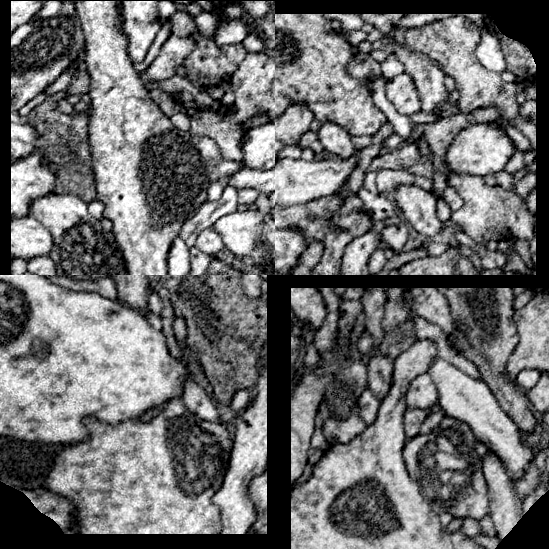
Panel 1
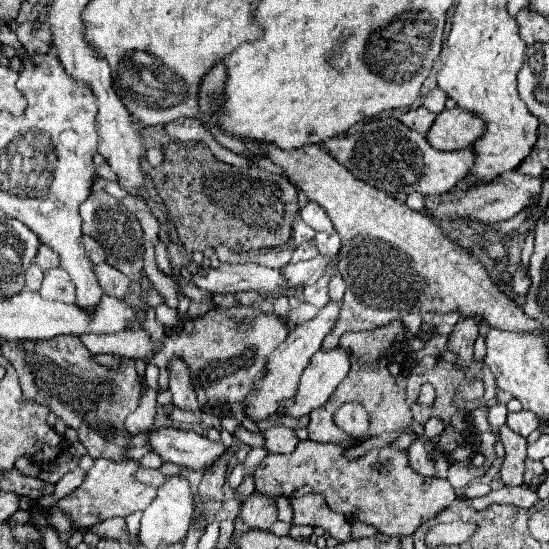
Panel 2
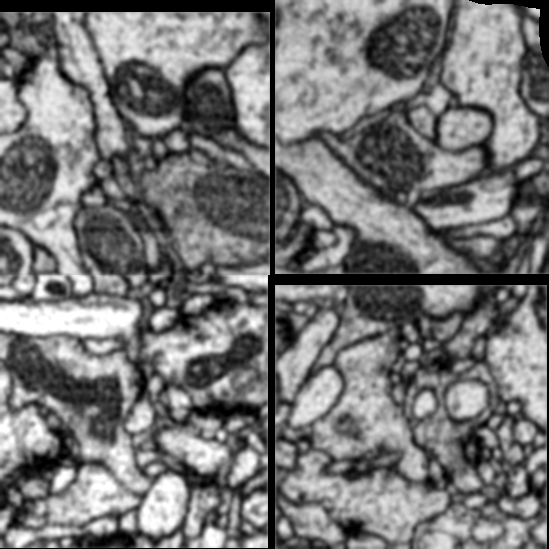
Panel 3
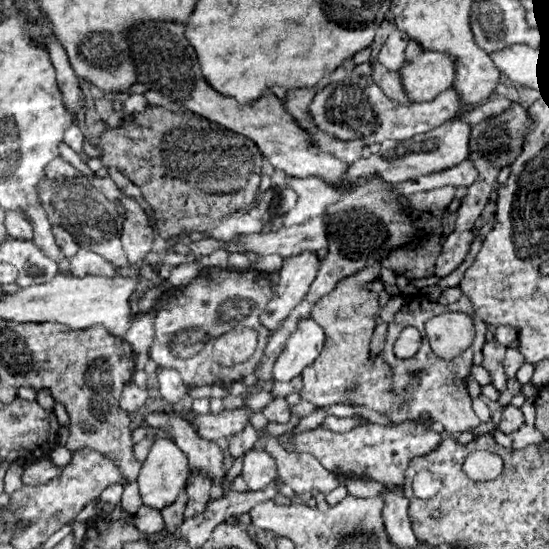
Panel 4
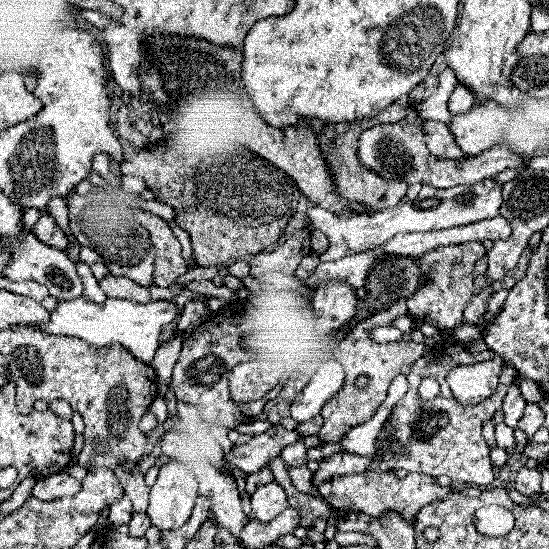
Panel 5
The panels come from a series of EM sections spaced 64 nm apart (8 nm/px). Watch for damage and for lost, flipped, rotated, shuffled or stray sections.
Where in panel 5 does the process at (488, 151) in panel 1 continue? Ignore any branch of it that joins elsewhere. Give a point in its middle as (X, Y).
(174, 496)

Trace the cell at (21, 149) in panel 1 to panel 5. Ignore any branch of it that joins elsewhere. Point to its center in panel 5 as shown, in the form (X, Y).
(434, 209)

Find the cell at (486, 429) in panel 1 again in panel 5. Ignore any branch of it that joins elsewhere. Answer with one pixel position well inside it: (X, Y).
(136, 326)

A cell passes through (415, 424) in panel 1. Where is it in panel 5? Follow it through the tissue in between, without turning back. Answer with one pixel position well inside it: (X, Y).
(47, 230)

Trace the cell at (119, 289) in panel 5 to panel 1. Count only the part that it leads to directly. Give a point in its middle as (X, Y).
(380, 368)

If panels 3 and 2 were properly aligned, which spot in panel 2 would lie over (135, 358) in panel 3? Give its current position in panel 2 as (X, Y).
(142, 359)

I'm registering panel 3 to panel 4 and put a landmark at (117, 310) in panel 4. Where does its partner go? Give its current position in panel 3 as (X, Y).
(134, 332)

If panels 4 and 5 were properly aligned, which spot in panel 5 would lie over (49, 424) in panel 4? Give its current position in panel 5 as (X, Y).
(63, 441)

